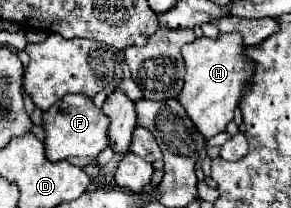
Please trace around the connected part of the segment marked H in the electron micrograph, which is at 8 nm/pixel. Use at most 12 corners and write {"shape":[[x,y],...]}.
{"shape":[[240,33],[182,47],[178,101],[210,139],[256,71]]}

